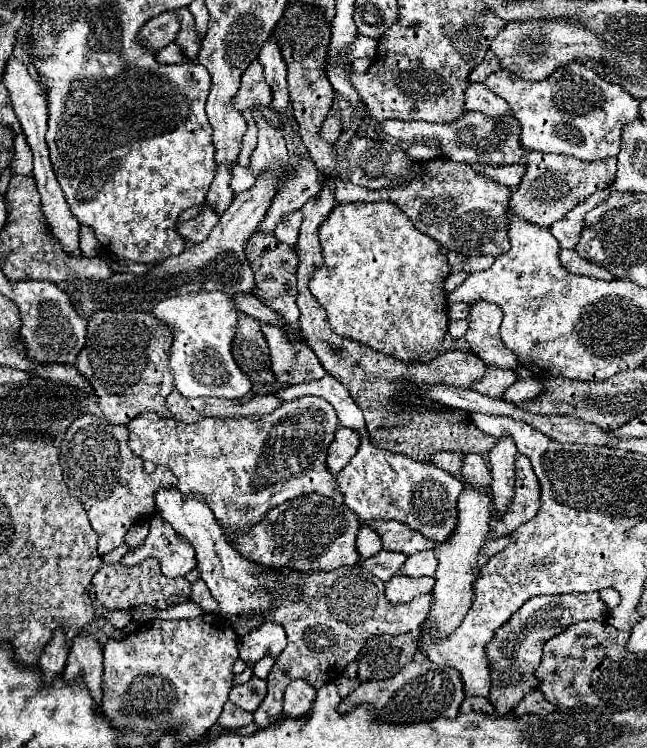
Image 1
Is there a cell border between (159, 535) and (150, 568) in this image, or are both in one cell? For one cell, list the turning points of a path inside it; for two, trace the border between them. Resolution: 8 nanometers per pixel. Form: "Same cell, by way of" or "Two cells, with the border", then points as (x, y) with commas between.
Two cells, with the border (119, 563), (132, 567), (141, 564), (146, 558), (157, 558), (160, 561), (164, 576), (171, 579), (185, 577)

